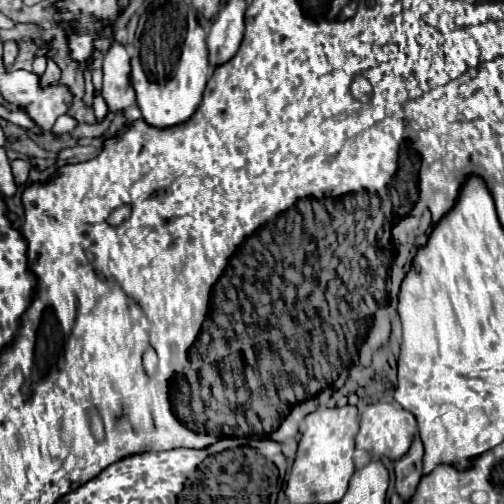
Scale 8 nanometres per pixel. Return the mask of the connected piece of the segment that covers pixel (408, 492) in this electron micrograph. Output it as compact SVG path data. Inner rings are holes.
M415 435L413 445L405 453L405 457L397 459L397 463L395 463L395 477L397 477L395 489L403 501L409 501L413 497L413 493L423 477L421 459L423 459L423 443L421 443L419 435Z

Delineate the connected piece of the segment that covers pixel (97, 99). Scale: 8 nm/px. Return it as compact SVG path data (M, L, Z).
M100 93L96 94L93 98L93 108L96 120L98 122L103 121L108 113L108 107Z

